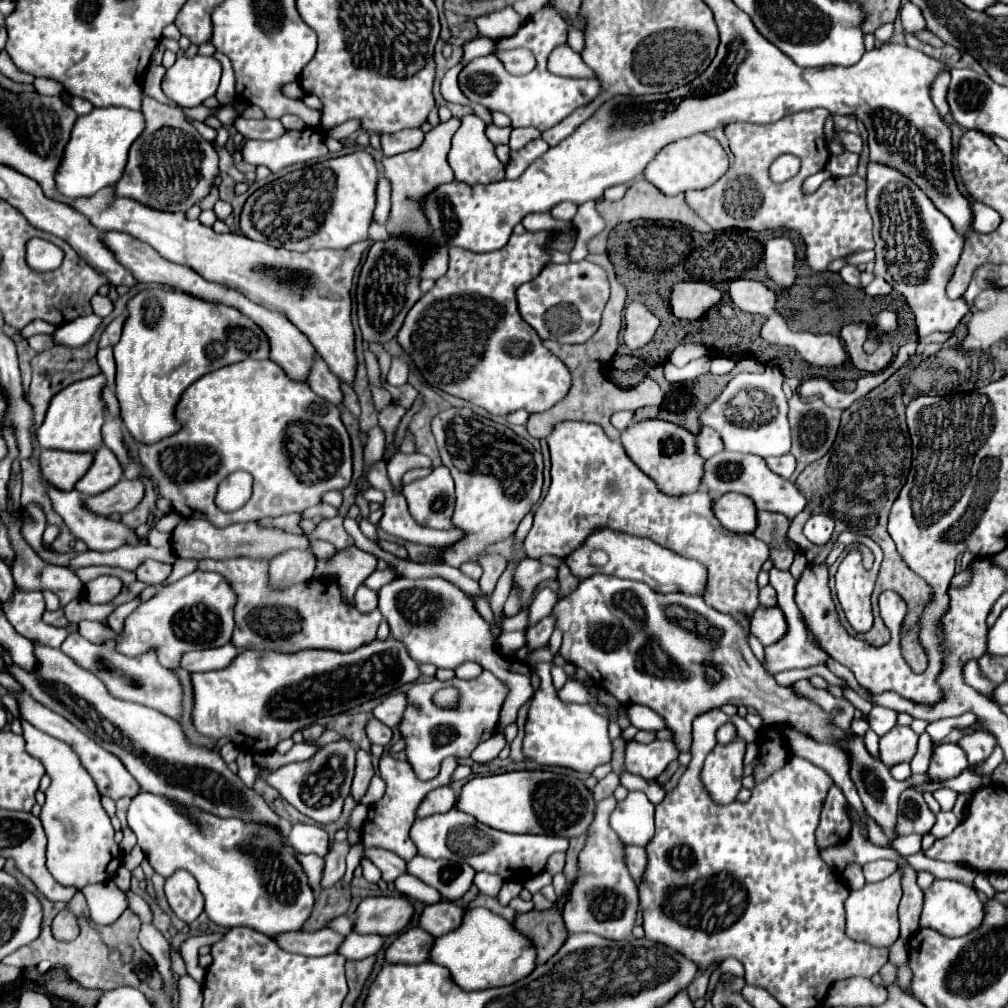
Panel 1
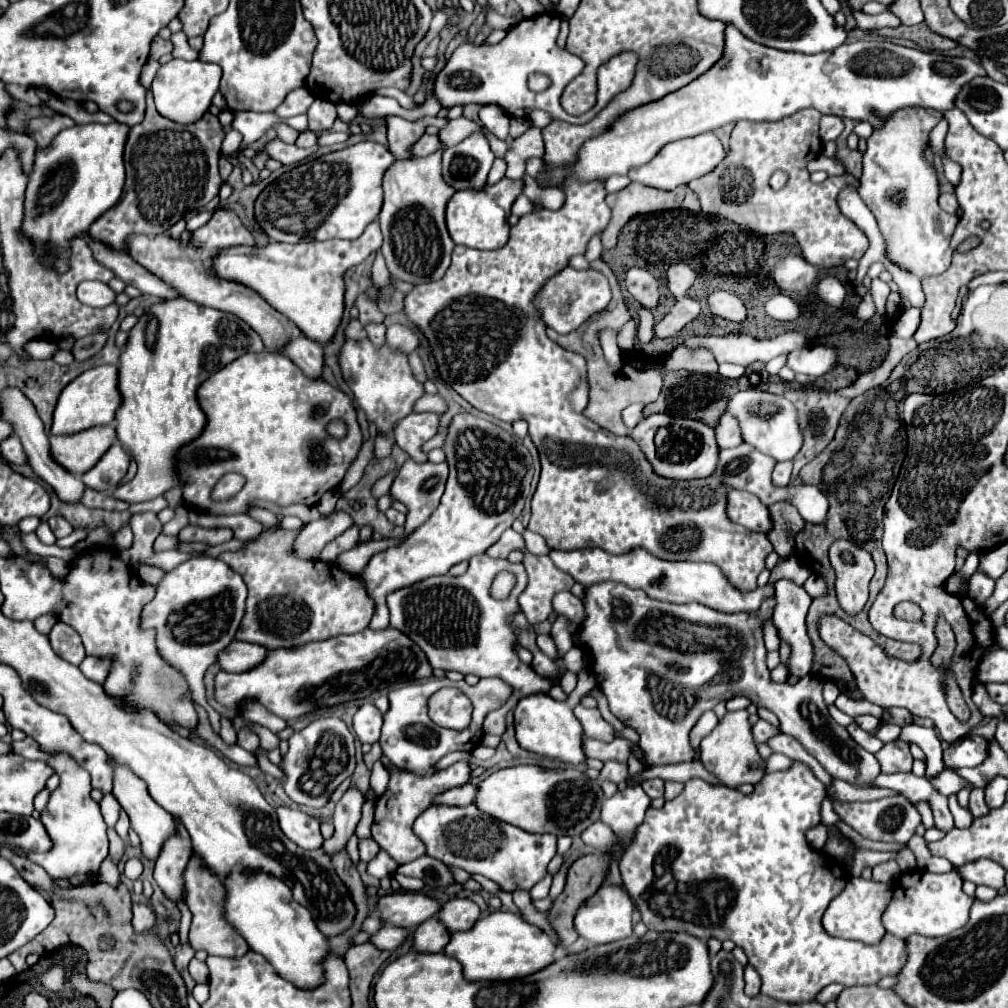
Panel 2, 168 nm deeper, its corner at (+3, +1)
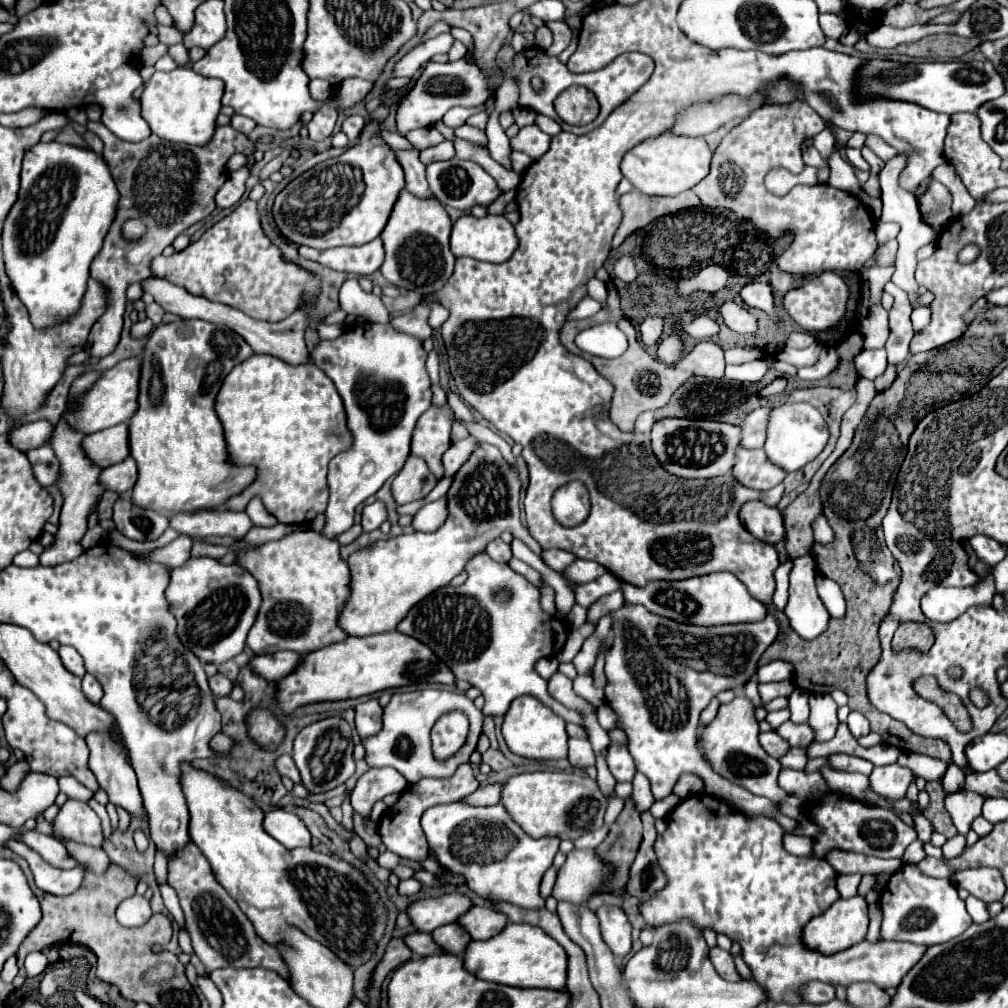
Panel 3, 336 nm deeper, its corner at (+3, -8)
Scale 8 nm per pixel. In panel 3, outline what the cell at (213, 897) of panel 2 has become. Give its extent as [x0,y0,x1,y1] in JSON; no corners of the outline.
[168,840,290,982]

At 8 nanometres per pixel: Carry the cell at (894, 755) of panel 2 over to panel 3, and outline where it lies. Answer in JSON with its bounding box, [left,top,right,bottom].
[870,764,914,800]

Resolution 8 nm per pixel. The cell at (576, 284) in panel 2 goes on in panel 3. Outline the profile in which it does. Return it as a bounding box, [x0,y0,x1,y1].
[568,296,602,320]

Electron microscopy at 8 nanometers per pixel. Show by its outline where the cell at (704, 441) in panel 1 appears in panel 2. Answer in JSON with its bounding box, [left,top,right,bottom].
[716,415,742,449]

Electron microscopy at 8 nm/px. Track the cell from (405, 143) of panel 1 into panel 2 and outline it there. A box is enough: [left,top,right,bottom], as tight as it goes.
[410,133,440,157]

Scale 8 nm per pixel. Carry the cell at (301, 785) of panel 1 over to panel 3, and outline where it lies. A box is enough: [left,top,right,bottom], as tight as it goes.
[294,716,354,794]

